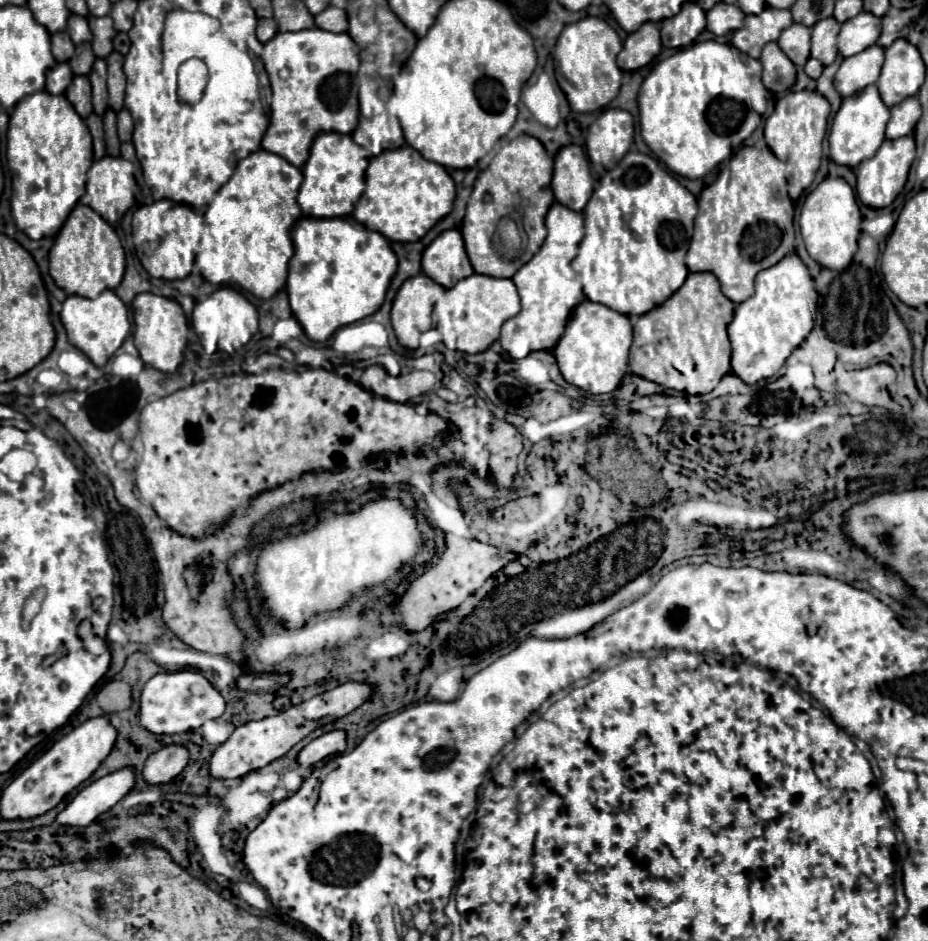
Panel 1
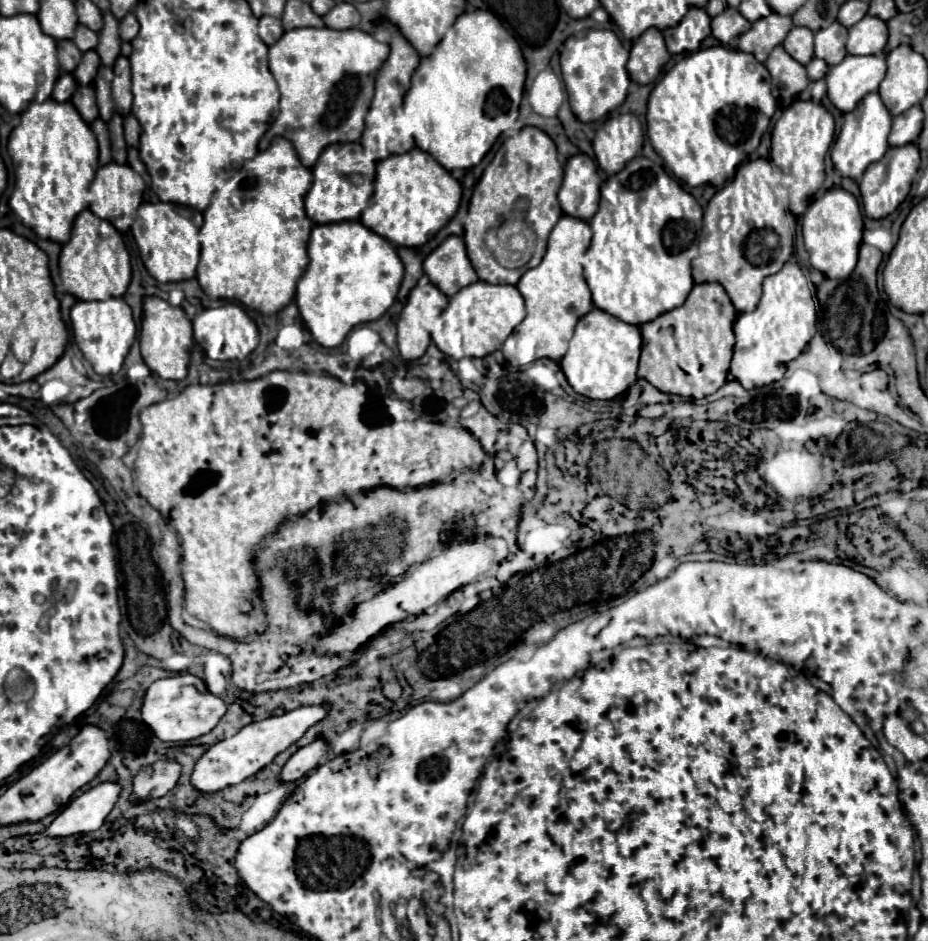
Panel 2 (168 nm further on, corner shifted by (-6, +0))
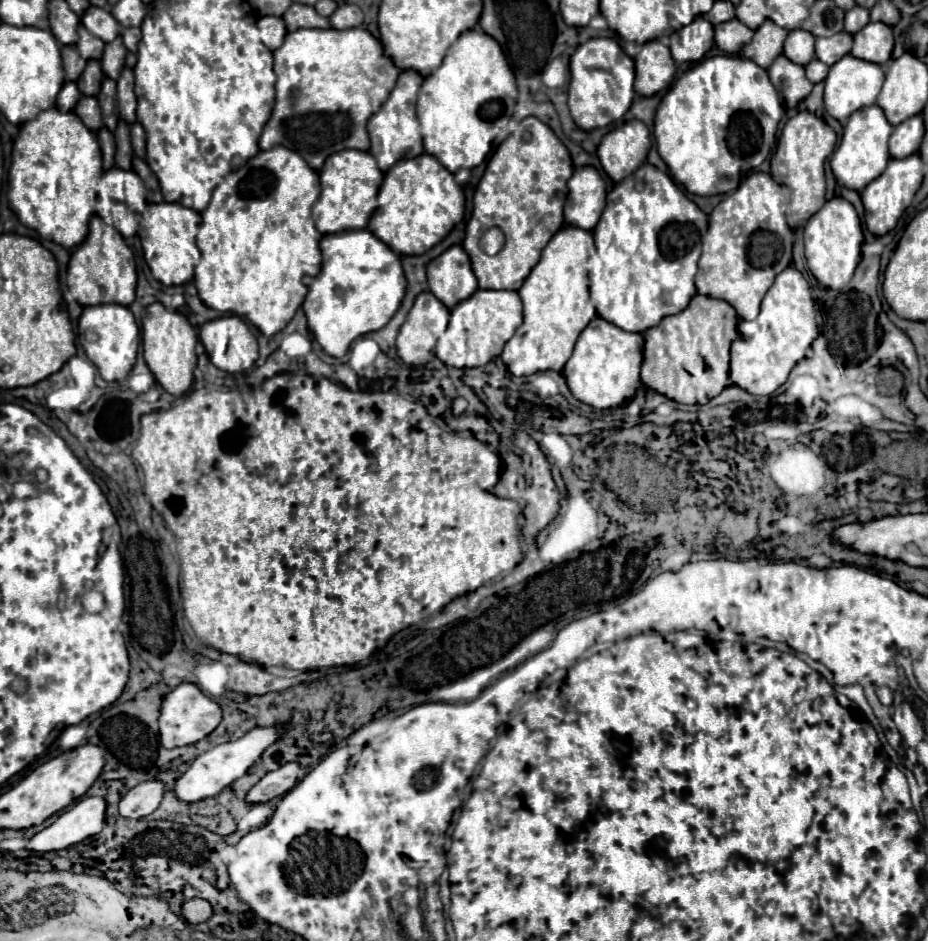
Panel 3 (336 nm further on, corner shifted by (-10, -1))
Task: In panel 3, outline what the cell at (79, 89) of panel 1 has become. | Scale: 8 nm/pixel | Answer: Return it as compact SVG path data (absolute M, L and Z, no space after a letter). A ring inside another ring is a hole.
M82 96L78 106L74 108L74 112L78 114L78 118L82 118L84 126L90 128L92 132L102 128L102 114L100 114L100 106L96 102L96 98L92 96Z

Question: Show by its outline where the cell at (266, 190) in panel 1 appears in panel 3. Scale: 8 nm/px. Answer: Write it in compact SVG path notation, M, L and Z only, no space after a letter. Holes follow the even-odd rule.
M284 146L258 152L240 170L228 174L214 188L206 210L198 212L200 228L196 232L196 246L202 256L200 264L194 266L194 278L190 282L196 286L200 300L208 308L244 318L264 336L274 336L284 330L308 294L304 278L316 276L322 266L322 254L318 250L322 234L316 230L310 212L318 194L318 174Z

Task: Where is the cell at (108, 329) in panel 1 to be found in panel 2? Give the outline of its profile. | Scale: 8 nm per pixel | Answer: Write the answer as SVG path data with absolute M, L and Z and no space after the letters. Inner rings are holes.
M110 297L106 301L76 301L70 311L74 339L82 349L84 357L92 363L94 371L100 375L118 373L130 345L136 339L136 323L132 319L132 309L122 297Z

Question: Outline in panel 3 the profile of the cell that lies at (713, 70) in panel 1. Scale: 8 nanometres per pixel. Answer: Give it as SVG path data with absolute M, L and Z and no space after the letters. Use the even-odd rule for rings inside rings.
M712 56L686 70L662 98L656 110L654 138L660 158L666 162L672 178L690 194L726 194L738 188L742 176L742 162L730 152L724 141L724 135L730 132L730 122L758 122L770 154L770 148L776 142L776 118L781 119L784 115L784 105L781 106L778 92L764 68L740 56Z

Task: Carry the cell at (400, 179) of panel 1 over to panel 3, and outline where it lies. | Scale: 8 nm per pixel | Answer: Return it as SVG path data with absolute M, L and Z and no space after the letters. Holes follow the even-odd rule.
M420 154L416 158L410 160L400 160L396 162L382 178L384 184L382 188L378 186L378 210L372 214L372 218L368 220L366 228L372 234L376 234L378 238L382 238L382 242L386 242L396 254L404 254L404 256L420 256L426 250L430 250L432 246L436 246L462 218L464 218L464 194L462 188L454 182L454 176L430 154Z

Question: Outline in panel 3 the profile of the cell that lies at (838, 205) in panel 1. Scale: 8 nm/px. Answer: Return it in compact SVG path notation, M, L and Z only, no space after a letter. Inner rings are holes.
M844 198L828 200L804 226L804 246L810 272L832 290L844 290L861 259L862 224L854 206Z

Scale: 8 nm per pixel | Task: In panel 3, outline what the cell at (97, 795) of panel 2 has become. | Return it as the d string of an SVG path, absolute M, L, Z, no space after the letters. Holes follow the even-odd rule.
M98 796L82 798L68 810L64 810L48 828L34 834L28 840L26 850L52 852L74 846L102 830L104 812L106 812L104 798Z

